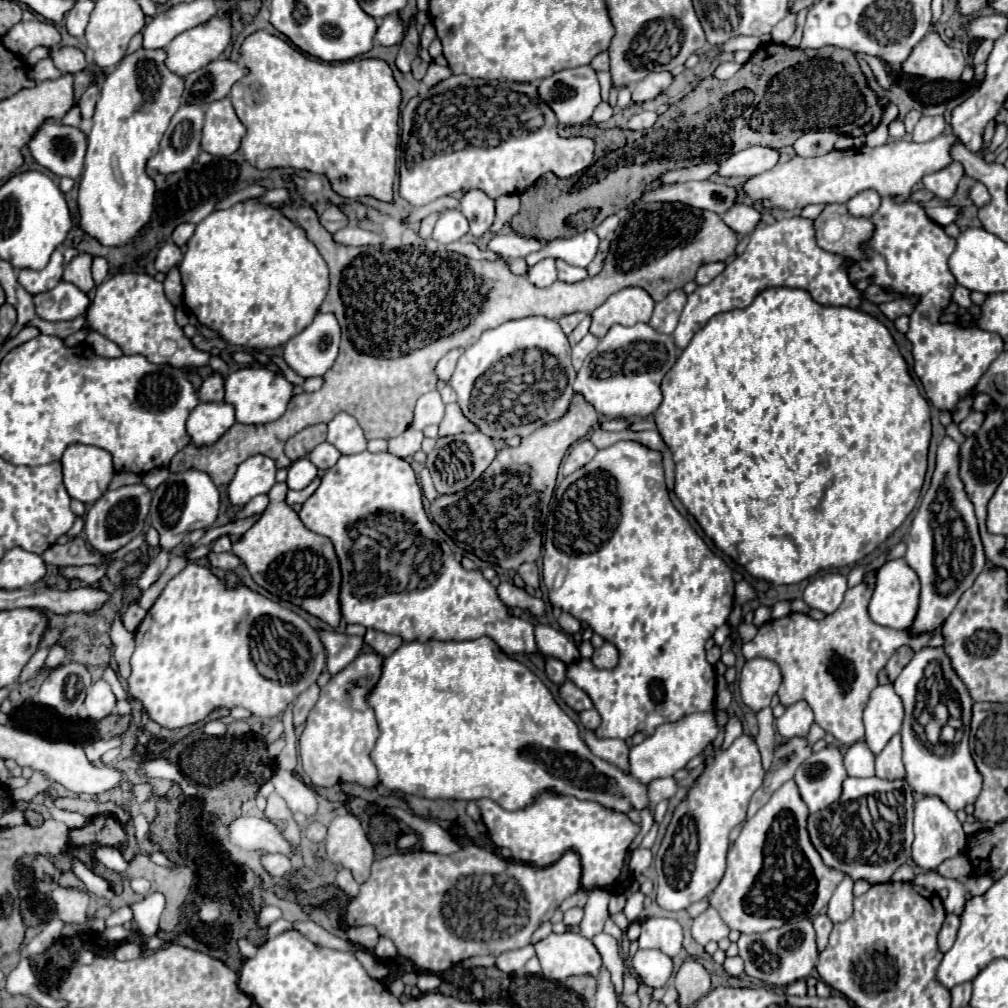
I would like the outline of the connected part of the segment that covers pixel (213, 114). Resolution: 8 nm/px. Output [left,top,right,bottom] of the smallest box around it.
[202,98,246,156]

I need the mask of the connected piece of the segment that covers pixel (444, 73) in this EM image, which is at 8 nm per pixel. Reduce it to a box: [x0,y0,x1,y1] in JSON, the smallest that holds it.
[422,62,452,88]

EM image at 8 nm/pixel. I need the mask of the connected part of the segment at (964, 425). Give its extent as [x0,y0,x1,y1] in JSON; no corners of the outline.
[958,410,984,436]

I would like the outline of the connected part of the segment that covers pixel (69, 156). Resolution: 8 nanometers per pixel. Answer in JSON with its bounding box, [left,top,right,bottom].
[28,120,86,180]

